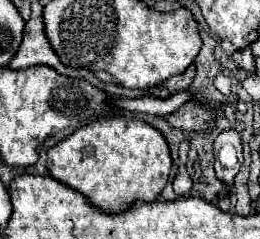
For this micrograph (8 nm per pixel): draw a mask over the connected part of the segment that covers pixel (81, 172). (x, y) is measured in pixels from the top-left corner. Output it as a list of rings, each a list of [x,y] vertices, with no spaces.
[[[113,116],[91,122],[57,142],[47,152],[49,176],[65,186],[79,190],[93,206],[103,212],[125,212],[137,200],[155,202],[167,184],[171,154],[165,138],[153,126]]]

